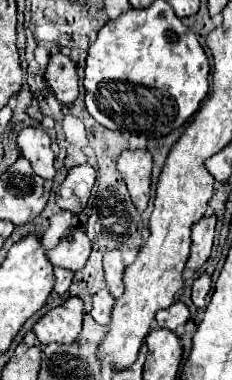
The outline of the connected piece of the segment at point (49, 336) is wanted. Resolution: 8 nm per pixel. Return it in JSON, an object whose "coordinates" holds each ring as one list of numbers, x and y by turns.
{"coordinates":[[68,298,52,308,34,324,34,332,40,344,72,344,82,332,82,300]]}

